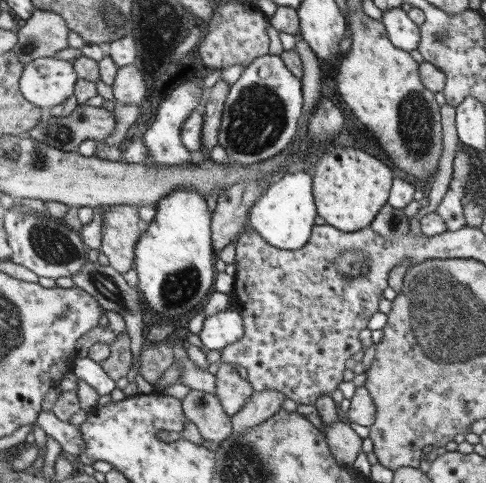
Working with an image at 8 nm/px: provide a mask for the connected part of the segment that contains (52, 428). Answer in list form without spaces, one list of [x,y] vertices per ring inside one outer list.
[[[50,410],[39,412],[35,423],[60,443],[65,455],[79,457],[85,451],[85,439],[79,426],[60,421]]]

